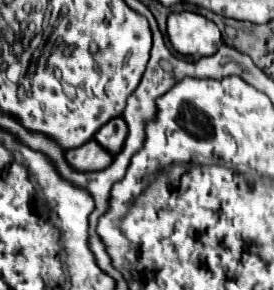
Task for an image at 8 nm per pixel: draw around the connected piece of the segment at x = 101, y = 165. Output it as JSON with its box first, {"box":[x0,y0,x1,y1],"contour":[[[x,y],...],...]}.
{"box":[65,140,113,172],"contour":[[[89,140],[77,150],[67,150],[65,160],[77,172],[97,172],[105,170],[109,162],[113,162],[113,156],[107,150],[103,150],[95,140]]]}

